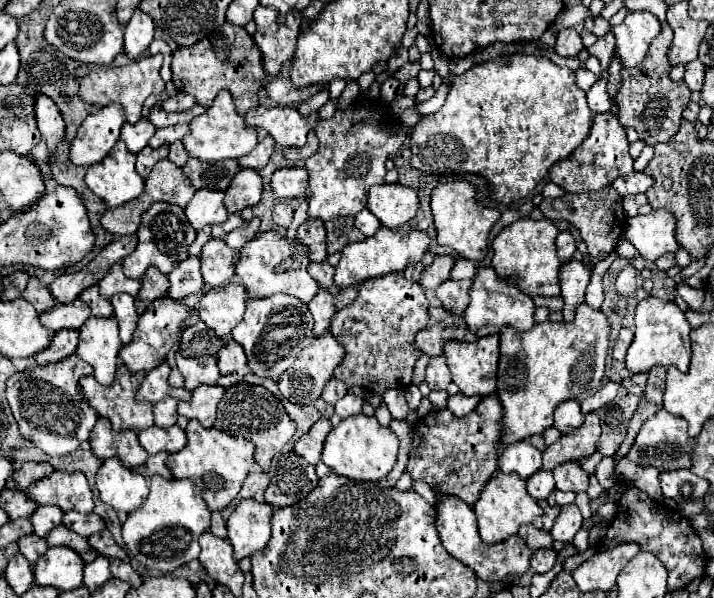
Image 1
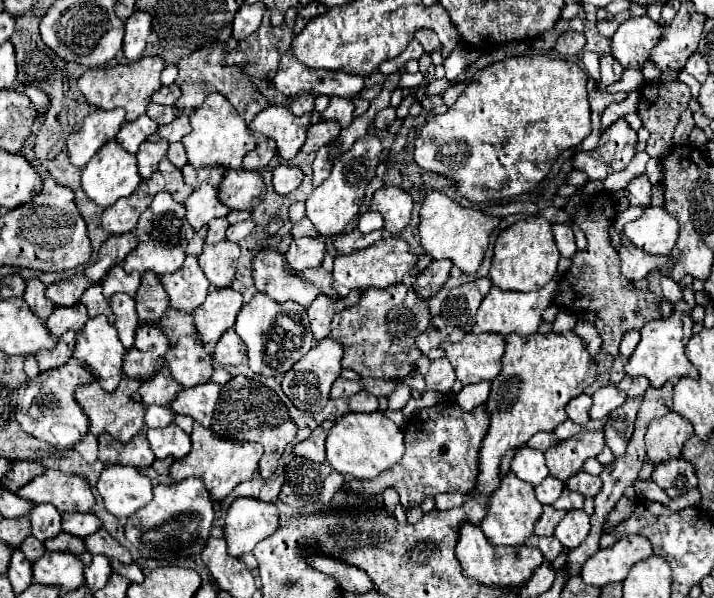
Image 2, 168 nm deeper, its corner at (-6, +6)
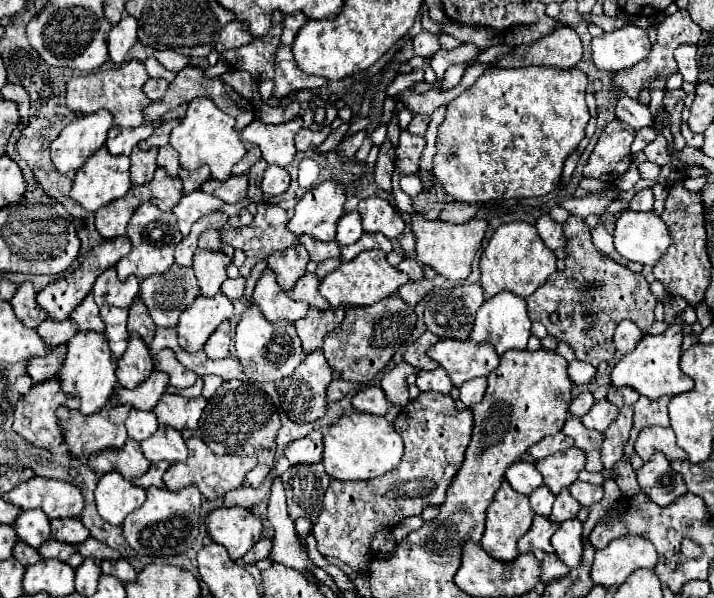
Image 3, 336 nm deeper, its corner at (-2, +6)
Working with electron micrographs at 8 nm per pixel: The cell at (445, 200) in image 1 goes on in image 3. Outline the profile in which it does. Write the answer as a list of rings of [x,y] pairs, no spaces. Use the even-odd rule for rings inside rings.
[[[421,214],[411,218],[411,230],[417,236],[415,242],[415,256],[421,264],[429,264],[437,270],[437,274],[445,276],[451,282],[461,282],[471,274],[471,262],[475,252],[481,248],[487,220],[469,220],[465,224],[451,224],[443,220],[427,220]]]

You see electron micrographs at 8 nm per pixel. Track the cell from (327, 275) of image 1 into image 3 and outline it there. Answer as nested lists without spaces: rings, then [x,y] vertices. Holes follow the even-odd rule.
[[[307,272],[307,274],[303,274],[303,278],[299,278],[299,282],[295,284],[295,288],[291,290],[291,296],[295,300],[303,300],[309,306],[315,306],[319,310],[327,310],[329,308],[327,300],[319,294],[319,282],[321,280],[317,280],[313,274]]]

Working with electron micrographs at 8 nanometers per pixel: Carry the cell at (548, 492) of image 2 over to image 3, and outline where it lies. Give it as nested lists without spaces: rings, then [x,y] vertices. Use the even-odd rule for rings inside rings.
[[[539,486],[529,494],[531,500],[531,508],[541,514],[541,516],[549,516],[551,514],[551,506],[555,502],[555,494],[551,494],[551,490],[547,490],[547,486]]]

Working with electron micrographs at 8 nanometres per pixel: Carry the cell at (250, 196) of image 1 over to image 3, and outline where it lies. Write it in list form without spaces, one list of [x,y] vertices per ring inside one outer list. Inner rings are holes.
[[[231,176],[223,182],[211,178],[207,182],[207,186],[201,186],[203,192],[217,196],[219,200],[223,200],[227,204],[237,204],[237,202],[245,200],[247,188],[249,188],[249,176]]]

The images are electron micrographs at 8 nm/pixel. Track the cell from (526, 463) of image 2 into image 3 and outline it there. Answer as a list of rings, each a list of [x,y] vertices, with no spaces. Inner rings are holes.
[[[515,462],[511,468],[507,468],[505,478],[513,486],[513,490],[521,494],[531,494],[537,486],[543,484],[543,476],[533,462]]]

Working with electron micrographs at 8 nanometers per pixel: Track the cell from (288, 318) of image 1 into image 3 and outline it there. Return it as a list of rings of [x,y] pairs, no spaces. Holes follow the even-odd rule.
[[[247,304],[241,320],[237,322],[235,350],[247,378],[257,382],[277,382],[289,376],[305,358],[295,326],[291,322],[267,322],[263,318],[263,312],[255,304]]]

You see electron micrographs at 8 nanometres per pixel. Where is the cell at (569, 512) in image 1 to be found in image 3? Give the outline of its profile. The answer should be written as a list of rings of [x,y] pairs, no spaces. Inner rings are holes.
[[[573,518],[573,520],[561,522],[559,528],[557,528],[557,532],[551,538],[555,554],[569,568],[577,568],[579,562],[581,562],[581,552],[583,552],[581,534],[583,534],[583,524],[577,518]]]

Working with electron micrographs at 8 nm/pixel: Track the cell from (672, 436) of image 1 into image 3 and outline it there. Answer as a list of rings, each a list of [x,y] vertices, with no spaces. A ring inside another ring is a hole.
[[[647,426],[647,430],[641,430],[637,442],[635,442],[635,452],[643,458],[649,460],[655,452],[663,452],[667,460],[687,460],[685,450],[677,446],[675,442],[675,432],[671,428],[661,428],[661,426]]]

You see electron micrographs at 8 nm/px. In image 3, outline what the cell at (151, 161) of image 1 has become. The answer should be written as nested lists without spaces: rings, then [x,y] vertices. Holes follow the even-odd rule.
[[[135,146],[135,150],[131,152],[131,182],[133,186],[145,184],[153,178],[153,172],[157,168],[157,150],[139,150],[139,146]]]

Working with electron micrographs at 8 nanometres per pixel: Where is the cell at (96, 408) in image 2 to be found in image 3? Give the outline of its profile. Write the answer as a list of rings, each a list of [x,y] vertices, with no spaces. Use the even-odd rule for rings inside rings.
[[[113,396],[109,398],[109,402],[95,414],[83,416],[79,414],[79,410],[67,410],[65,406],[61,410],[57,410],[57,416],[61,420],[61,426],[65,428],[65,442],[71,448],[73,456],[89,456],[91,452],[101,452],[101,450],[111,450],[111,448],[123,448],[123,444],[127,442],[127,430],[125,430],[125,420],[129,414],[131,406],[113,406]]]

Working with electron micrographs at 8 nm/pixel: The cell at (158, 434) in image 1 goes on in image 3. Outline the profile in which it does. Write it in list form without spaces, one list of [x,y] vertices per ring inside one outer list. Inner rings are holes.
[[[159,424],[157,432],[141,442],[141,448],[143,448],[143,454],[151,462],[165,460],[165,462],[173,464],[173,462],[185,462],[187,460],[185,440],[183,440],[181,432],[171,428],[171,426]]]

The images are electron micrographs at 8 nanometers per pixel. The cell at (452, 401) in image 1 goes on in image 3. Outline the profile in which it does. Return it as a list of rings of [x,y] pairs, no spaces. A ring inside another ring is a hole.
[[[473,378],[465,384],[459,386],[459,392],[461,392],[461,402],[465,406],[471,406],[475,402],[481,402],[483,394],[485,394],[485,388],[487,388],[487,380],[485,378]]]

